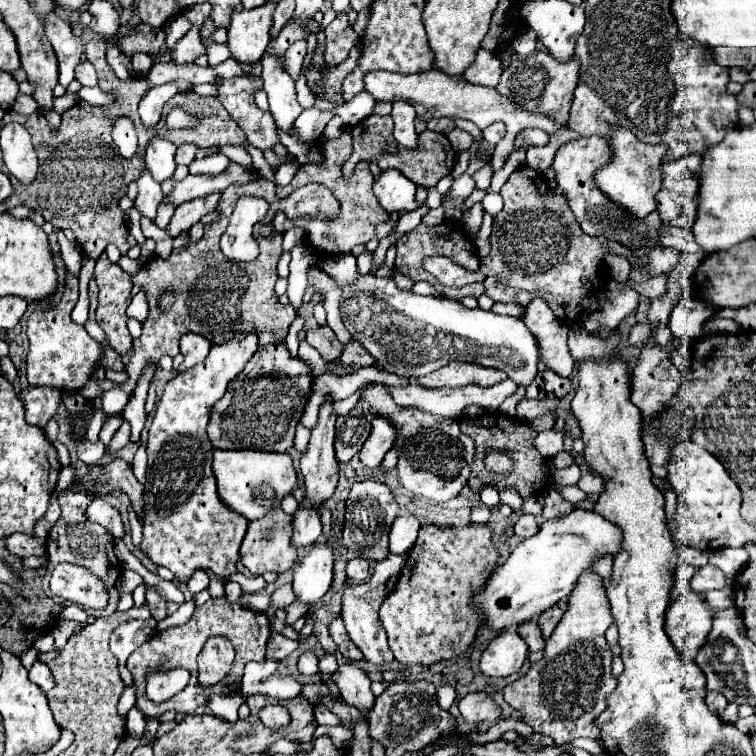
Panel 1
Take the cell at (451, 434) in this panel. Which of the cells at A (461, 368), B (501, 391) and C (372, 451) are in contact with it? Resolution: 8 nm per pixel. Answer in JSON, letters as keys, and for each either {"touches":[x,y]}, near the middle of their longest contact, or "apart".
{"A":"apart","B":{"touches":[416,408]},"C":{"touches":[393,426]}}

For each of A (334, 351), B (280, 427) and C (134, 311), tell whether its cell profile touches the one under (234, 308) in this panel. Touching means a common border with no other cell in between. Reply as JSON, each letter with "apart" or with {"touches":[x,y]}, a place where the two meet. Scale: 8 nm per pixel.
{"A":"apart","B":{"touches":[270,344]},"C":{"touches":[147,304]}}

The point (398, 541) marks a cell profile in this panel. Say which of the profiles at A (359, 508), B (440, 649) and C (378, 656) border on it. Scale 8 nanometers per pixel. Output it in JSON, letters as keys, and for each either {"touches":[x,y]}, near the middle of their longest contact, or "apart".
{"A":{"touches":[389,531]},"B":{"touches":[413,543]},"C":{"touches":[397,554]}}

